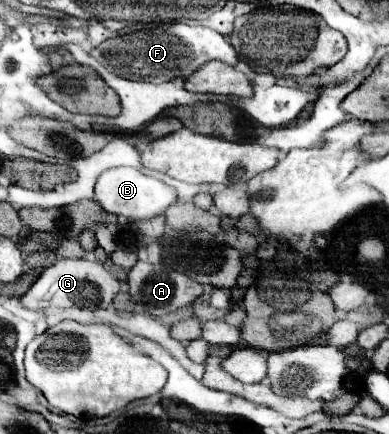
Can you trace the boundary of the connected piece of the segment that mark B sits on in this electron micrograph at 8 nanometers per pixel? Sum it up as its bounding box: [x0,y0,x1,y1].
[95,167,179,221]

